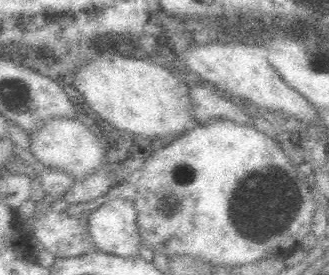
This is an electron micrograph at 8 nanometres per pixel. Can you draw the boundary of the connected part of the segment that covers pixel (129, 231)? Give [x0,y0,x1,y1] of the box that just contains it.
[88,196,141,256]

